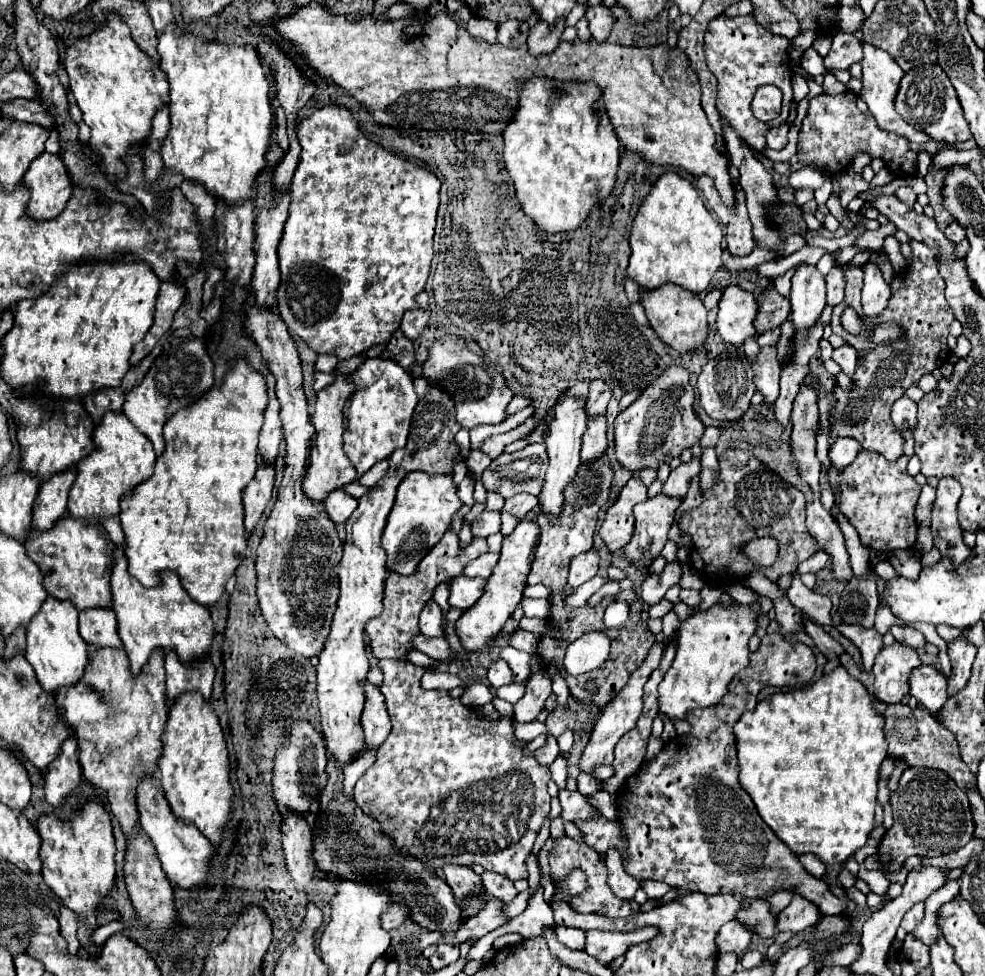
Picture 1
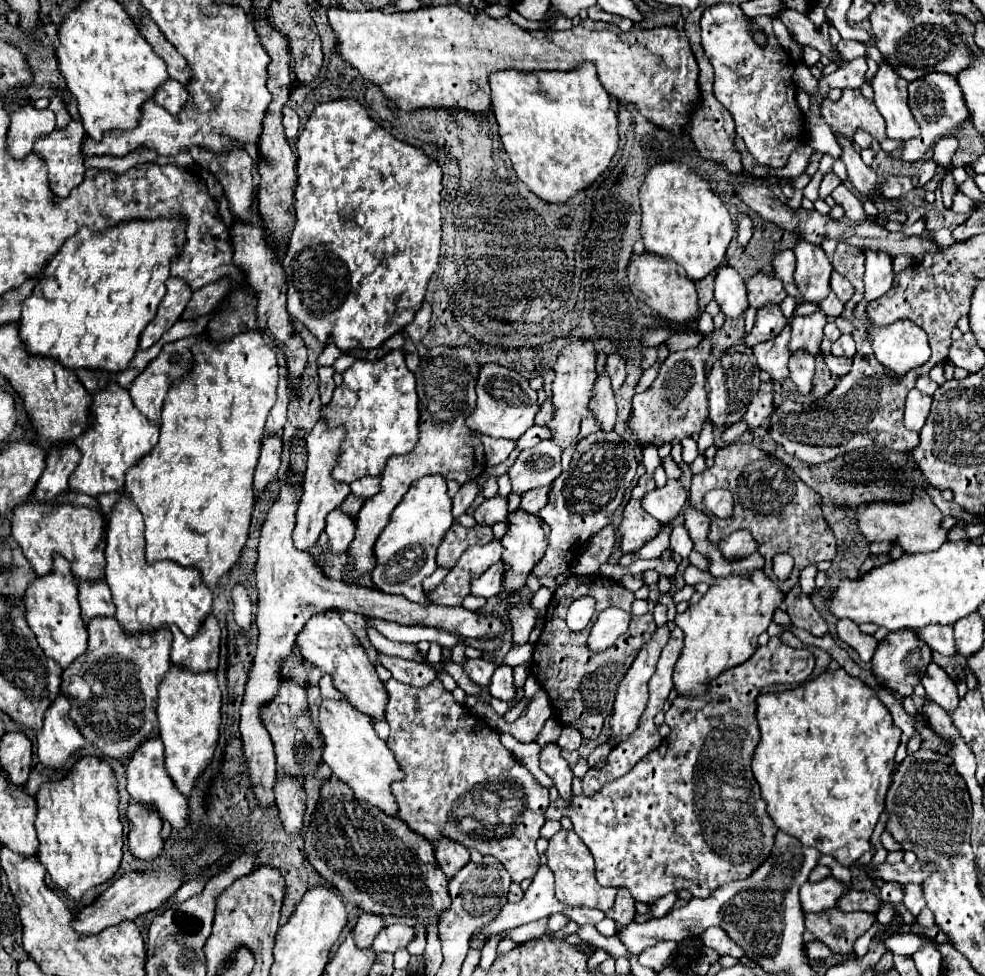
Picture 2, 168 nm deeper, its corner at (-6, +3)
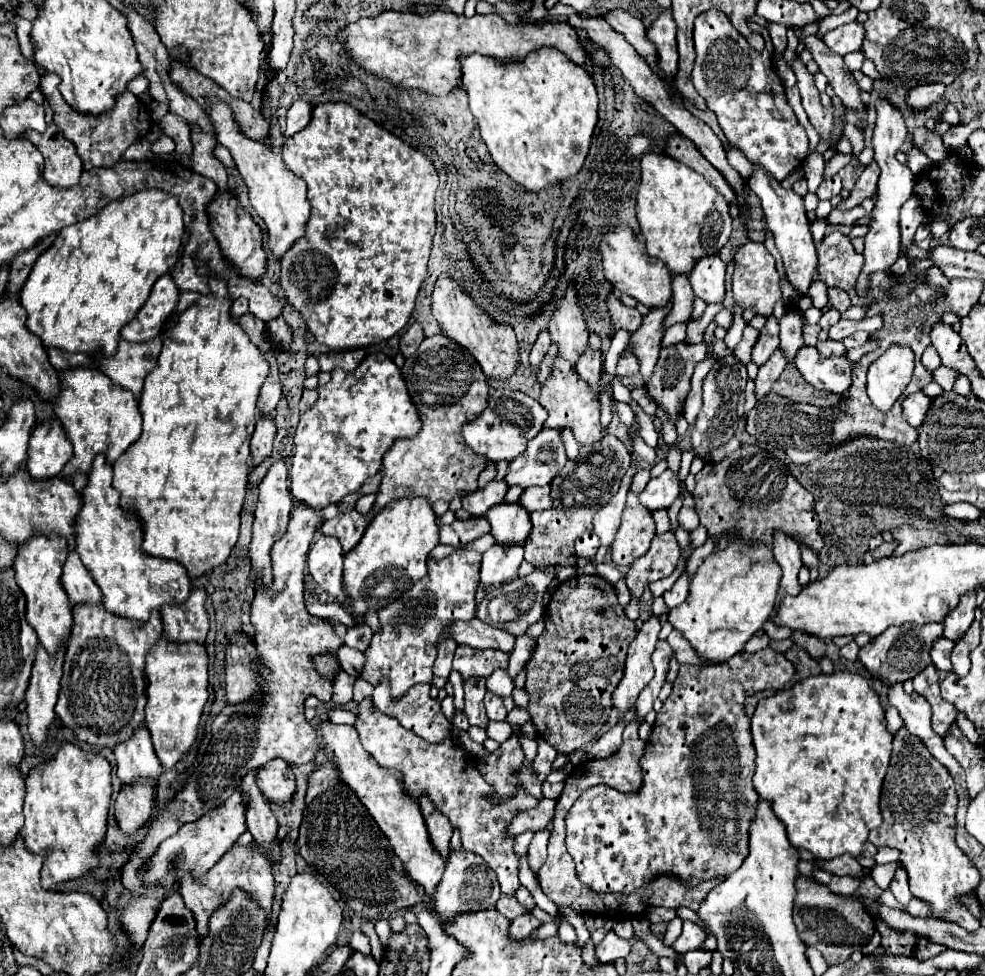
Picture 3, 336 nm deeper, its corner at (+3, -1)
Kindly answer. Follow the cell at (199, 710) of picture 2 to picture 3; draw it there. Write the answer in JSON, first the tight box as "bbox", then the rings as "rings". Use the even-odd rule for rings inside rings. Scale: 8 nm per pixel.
{"bbox":[146,639,208,767],"rings":[[[160,639],[146,655],[146,727],[154,739],[154,751],[162,767],[174,767],[184,753],[192,747],[198,733],[198,723],[202,709],[208,701],[208,655],[204,645],[170,645],[166,639]]]}

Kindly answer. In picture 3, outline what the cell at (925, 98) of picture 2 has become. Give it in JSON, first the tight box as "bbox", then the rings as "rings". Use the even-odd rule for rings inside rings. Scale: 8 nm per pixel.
{"bbox":[908,83,944,109],"rings":[[[930,83],[930,85],[918,85],[914,89],[910,89],[908,93],[908,105],[914,107],[914,109],[922,109],[922,107],[928,107],[936,101],[942,99],[942,93],[944,93],[944,85],[942,83]]]}

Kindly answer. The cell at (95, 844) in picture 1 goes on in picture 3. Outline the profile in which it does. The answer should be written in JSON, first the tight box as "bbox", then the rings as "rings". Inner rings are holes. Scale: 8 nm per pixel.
{"bbox":[22,743,112,889],"rings":[[[66,743],[58,749],[54,759],[36,765],[26,777],[26,799],[22,837],[26,849],[32,853],[50,851],[42,863],[42,885],[50,889],[62,881],[80,879],[90,869],[98,867],[96,847],[106,835],[106,817],[112,795],[110,763],[108,759],[86,753],[80,747]]]}

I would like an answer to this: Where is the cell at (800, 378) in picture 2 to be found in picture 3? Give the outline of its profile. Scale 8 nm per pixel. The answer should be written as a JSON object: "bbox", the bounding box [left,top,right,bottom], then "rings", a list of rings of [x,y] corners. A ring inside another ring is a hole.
{"bbox":[780,309,804,363],"rings":[[[786,309],[780,319],[780,345],[792,363],[798,349],[804,345],[802,341],[802,313],[800,309]]]}

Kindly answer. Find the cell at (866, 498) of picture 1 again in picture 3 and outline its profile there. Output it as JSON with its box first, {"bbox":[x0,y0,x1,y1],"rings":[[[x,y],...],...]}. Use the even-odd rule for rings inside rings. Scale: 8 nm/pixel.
{"bbox":[894,525,948,555],"rings":[[[904,525],[902,529],[894,531],[894,539],[898,541],[898,547],[894,551],[894,555],[904,555],[908,551],[916,551],[928,545],[944,545],[948,543],[948,537],[944,533],[938,531],[918,531],[910,525]]]}

